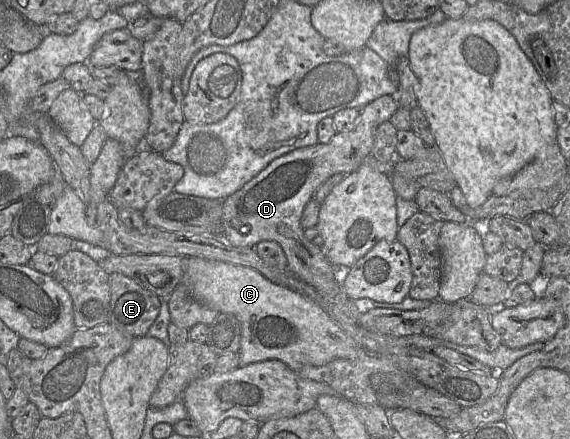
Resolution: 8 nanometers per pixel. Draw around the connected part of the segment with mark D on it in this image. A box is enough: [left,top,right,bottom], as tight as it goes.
[212,95,399,302]

